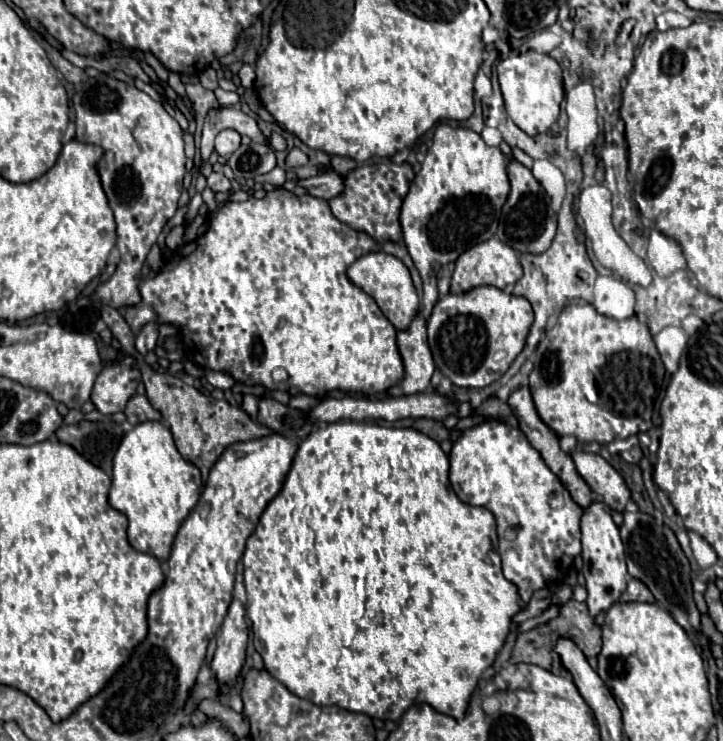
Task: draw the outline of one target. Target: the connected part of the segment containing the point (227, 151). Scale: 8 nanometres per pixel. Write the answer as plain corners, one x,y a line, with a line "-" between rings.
224,129
224,131
216,137
214,149
216,149
216,153
218,153
220,157
230,157
230,155
238,149
238,145
240,145
240,135
238,135
234,129

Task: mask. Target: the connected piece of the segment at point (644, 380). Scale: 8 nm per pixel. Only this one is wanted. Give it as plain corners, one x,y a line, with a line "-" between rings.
570,303
538,345
532,361
534,369
530,373
530,385
536,411
540,419
560,437
572,435
580,441
596,441
604,445
612,439
626,439
652,427
654,401
664,383
666,369
648,325
640,323
636,315
624,321
614,321
610,317
602,317
590,303

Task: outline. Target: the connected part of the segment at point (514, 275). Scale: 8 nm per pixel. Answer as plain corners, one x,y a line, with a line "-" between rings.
488,239
484,243
470,247
458,257
456,269
452,275
452,283
450,283
450,293
466,293
482,285
494,285
498,289
504,289
506,285
514,285
520,277
522,277
522,267
520,267
518,253
510,249
508,245
500,243
498,239

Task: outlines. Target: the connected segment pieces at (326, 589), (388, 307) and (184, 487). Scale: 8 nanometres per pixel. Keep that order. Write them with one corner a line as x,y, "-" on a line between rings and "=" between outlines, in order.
346,421
346,423
330,423
326,425
324,429
318,429
314,433
310,433
300,445
298,445
298,451
294,455
294,461
292,461
292,467
284,479
284,485
280,489
280,493
268,503
268,507
264,509
264,513
260,515
260,521
254,529
254,533
248,537
246,541
246,551
242,555
242,561
244,561
244,585
246,585
246,593
248,593
248,601
246,601
246,609
248,609
248,617
252,621
252,631
254,631
254,649
262,655
264,659
264,665
266,669
280,681
284,683
294,695
302,697
302,699
308,699
316,705
338,705
342,709
348,709
348,711
356,711
356,713
366,713
374,719
390,719
390,721
400,721
400,717
404,715
404,711
414,705
414,703
428,703
432,705
436,711
444,713
444,715
450,715
454,719
462,719
466,715
466,707
468,707
468,701
470,701
470,695
472,691
476,689
478,685
478,679
480,675
484,673
484,669
488,669
494,661
496,661
496,655
498,651
502,649
504,641
506,641
506,635
510,633
510,625
512,625
512,617
516,613
522,611
522,605
520,605
520,595
518,595
518,587
510,581
506,581
506,577
502,575
502,565
500,565
500,555
498,555
498,537
496,537
496,521
494,521
494,515
484,509
484,507
472,507
472,505
466,505
462,503
454,489
450,487
448,483
448,457
446,453
440,449
440,445
430,439
428,435
416,431
416,429
396,429
396,427
380,427
380,425
368,425
368,423
358,423
358,421
=
376,251
376,253
362,255
360,259
356,259
348,267
348,279
354,285
358,285
360,289
364,289
370,297
374,297
374,301
378,303
378,307
382,309
382,313
388,317
388,321
398,331
406,329
410,325
410,321
418,315
420,301
418,301
416,289
414,289
412,279
410,279
410,271
408,271
408,267
398,257
388,255
384,251
=
146,421
124,435
114,455
114,475
110,487
110,505
128,517
128,541
140,551
166,561
182,521
200,499
202,477
196,465
190,465
178,453
170,429
160,421

